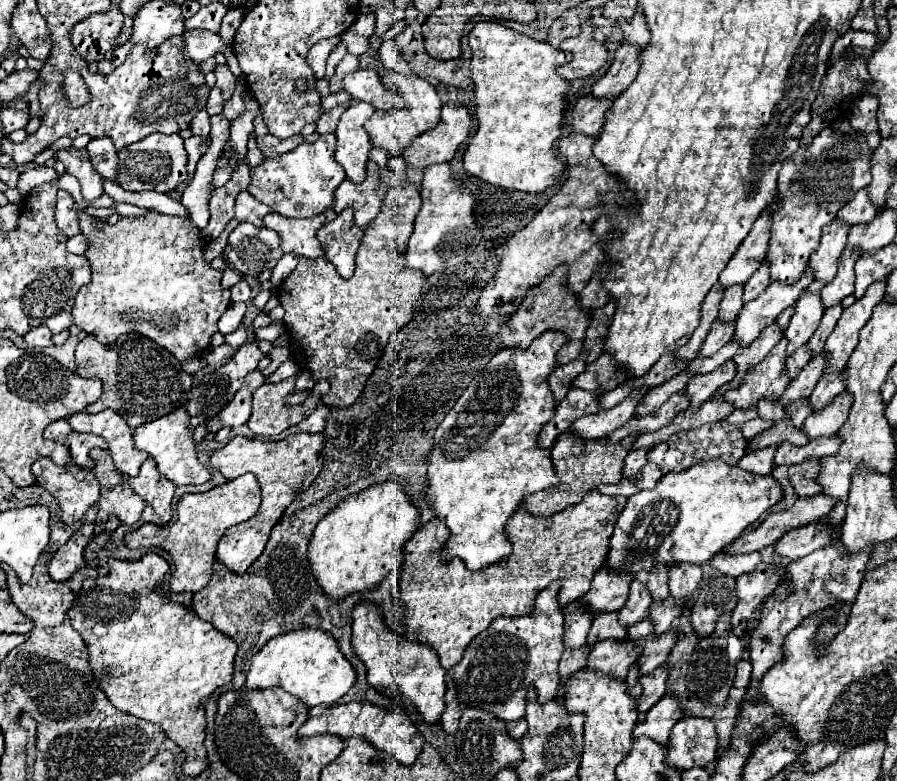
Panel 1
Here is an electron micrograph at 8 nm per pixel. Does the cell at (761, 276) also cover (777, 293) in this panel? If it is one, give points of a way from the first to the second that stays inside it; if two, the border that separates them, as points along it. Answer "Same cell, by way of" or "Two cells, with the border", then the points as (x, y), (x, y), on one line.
Two cells, with the border (744, 303), (755, 300), (757, 296), (760, 296), (767, 289), (767, 286), (772, 281)

